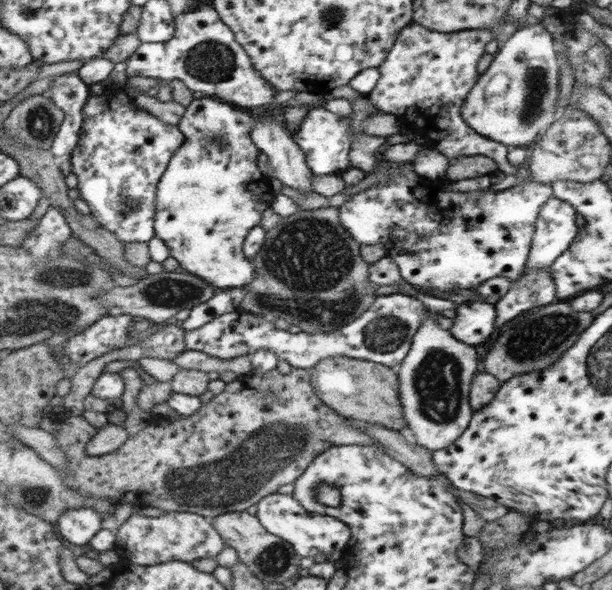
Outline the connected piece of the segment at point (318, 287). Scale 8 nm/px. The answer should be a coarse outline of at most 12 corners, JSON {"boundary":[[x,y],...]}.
{"boundary":[[338,207],[265,233],[240,306],[301,332],[377,300]]}

